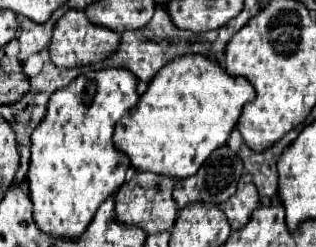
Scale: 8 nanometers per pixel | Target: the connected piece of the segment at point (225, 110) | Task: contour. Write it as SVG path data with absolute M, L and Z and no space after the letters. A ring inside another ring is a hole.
M198 53L178 57L158 71L134 109L122 115L114 131L114 145L130 157L138 171L190 177L218 145L228 141L242 107L254 97L254 85L246 77L230 77L216 61Z

